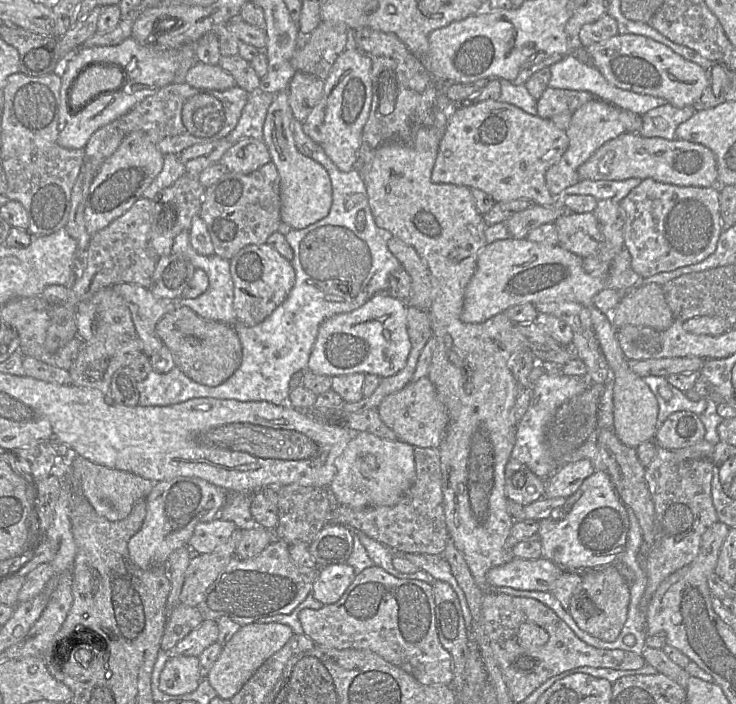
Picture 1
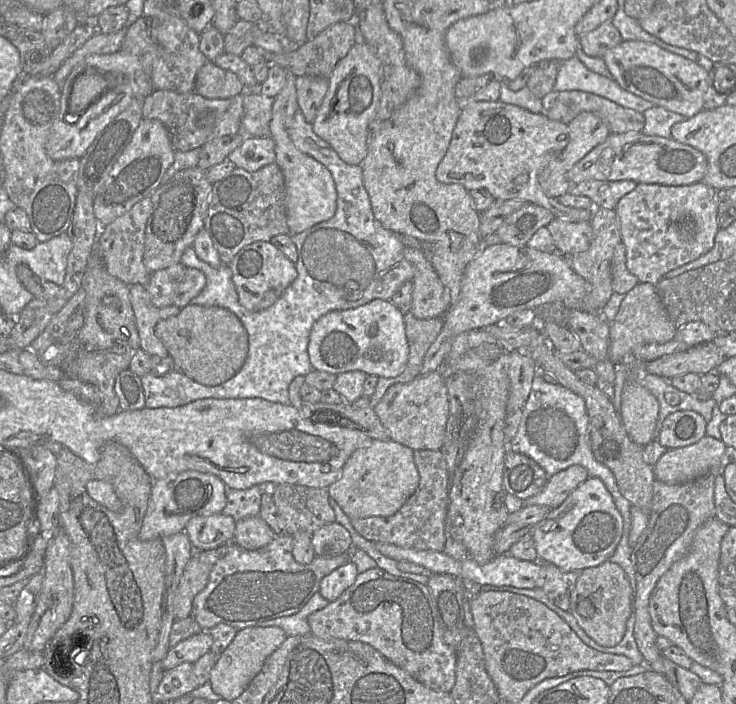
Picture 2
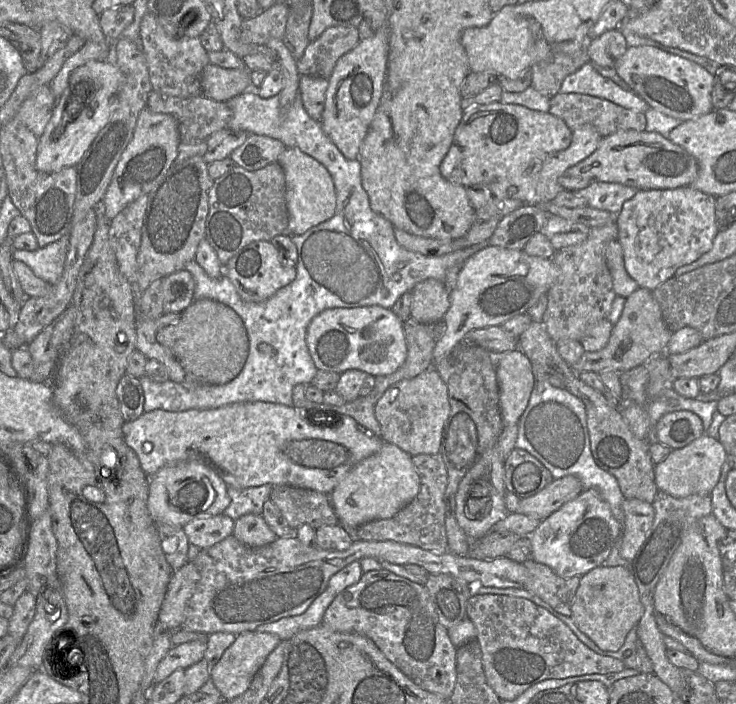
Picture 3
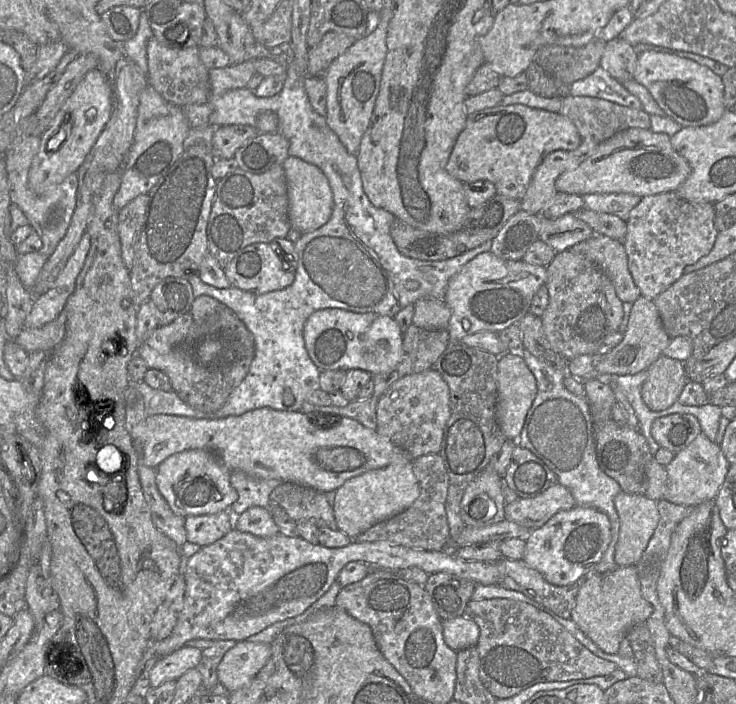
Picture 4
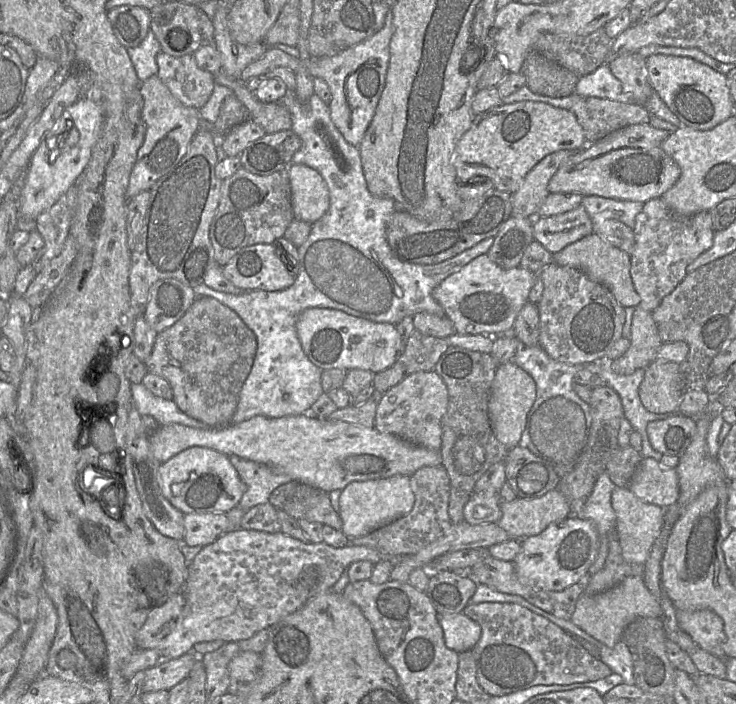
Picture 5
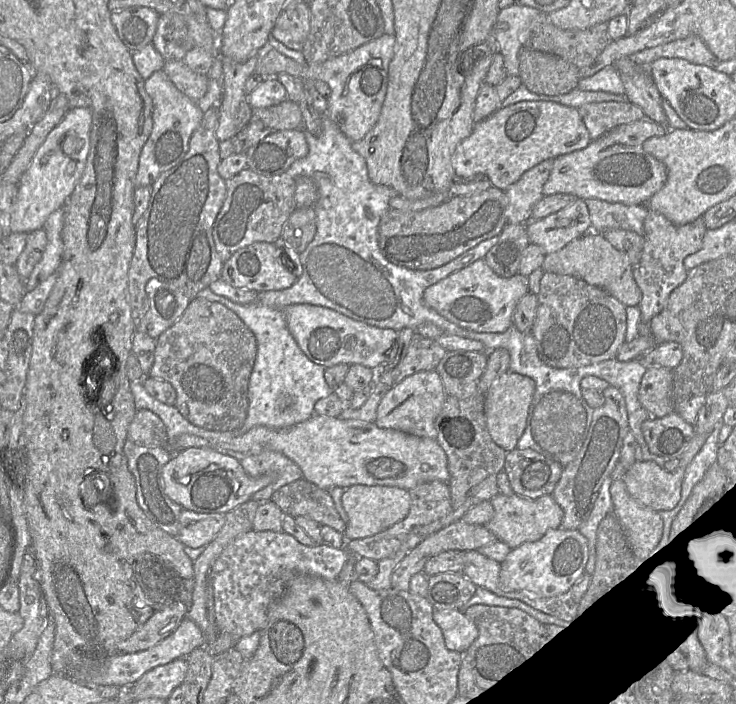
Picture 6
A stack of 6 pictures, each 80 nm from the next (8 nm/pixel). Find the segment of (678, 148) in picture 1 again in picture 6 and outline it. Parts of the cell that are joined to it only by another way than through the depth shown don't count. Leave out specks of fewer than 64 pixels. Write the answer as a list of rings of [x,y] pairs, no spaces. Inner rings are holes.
[[[643,118],[617,127],[582,150],[557,157],[544,184],[543,195],[569,194],[583,200],[645,204],[665,184],[667,169],[661,161],[644,151],[643,144],[649,138],[665,135],[669,128]]]

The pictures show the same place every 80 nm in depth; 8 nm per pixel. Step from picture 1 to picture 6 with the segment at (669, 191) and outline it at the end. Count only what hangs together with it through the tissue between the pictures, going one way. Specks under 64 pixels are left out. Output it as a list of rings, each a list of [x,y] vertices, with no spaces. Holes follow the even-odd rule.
[[[649,210],[644,220],[644,247],[638,264],[633,267],[633,276],[641,290],[642,299],[639,309],[641,320],[649,323],[654,316],[665,307],[670,294],[687,278],[688,270],[684,266],[684,259],[702,247],[703,237],[707,227],[703,218],[677,225],[664,215]]]

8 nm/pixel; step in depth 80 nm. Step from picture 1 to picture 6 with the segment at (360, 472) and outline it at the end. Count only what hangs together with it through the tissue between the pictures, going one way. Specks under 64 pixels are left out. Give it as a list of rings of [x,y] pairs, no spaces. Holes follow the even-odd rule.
[[[357,484],[344,492],[342,505],[348,516],[345,539],[362,539],[374,536],[405,519],[411,508],[411,497],[408,490],[399,487]]]

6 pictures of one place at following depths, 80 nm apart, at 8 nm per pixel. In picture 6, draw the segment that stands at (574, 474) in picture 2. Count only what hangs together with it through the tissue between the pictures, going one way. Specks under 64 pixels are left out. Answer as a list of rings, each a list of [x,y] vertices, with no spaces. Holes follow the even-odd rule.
[[[498,493],[491,499],[491,503],[494,516],[485,526],[496,536],[497,540],[505,542],[511,550],[525,542],[541,539],[550,529],[559,528],[564,517],[563,509],[552,495],[526,498],[515,493],[510,496]]]

